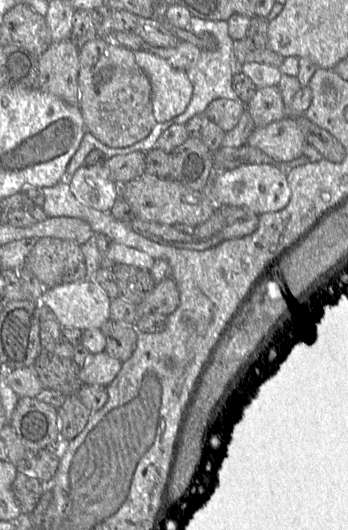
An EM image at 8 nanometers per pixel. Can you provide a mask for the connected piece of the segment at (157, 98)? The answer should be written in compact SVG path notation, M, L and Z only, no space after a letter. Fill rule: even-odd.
M148 50L134 51L137 65L148 76L152 86L152 108L157 122L182 114L189 105L193 86L186 71L173 67Z

